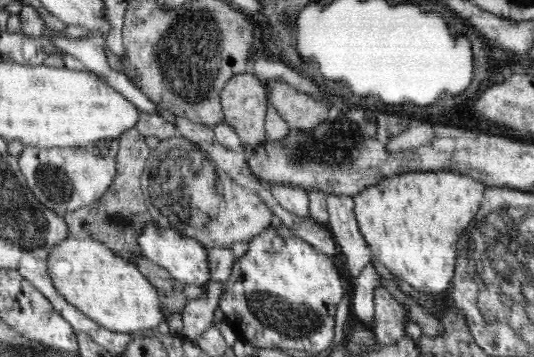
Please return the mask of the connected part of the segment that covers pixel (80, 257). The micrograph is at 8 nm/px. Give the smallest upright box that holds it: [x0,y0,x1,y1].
[48,236,166,333]

